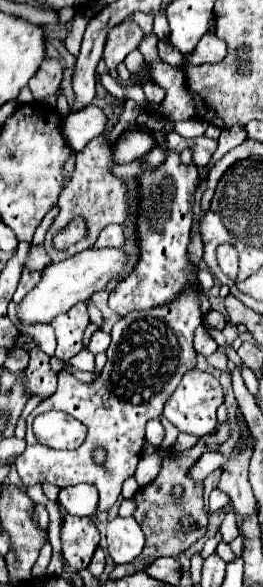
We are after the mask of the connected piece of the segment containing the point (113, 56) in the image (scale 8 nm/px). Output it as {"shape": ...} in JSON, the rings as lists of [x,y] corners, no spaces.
{"shape":[[[131,19],[109,29],[107,41],[105,41],[105,51],[103,51],[103,61],[111,73],[115,71],[117,63],[121,63],[127,57],[127,53],[131,53],[133,49],[139,47],[141,39],[143,39],[143,31]]]}

